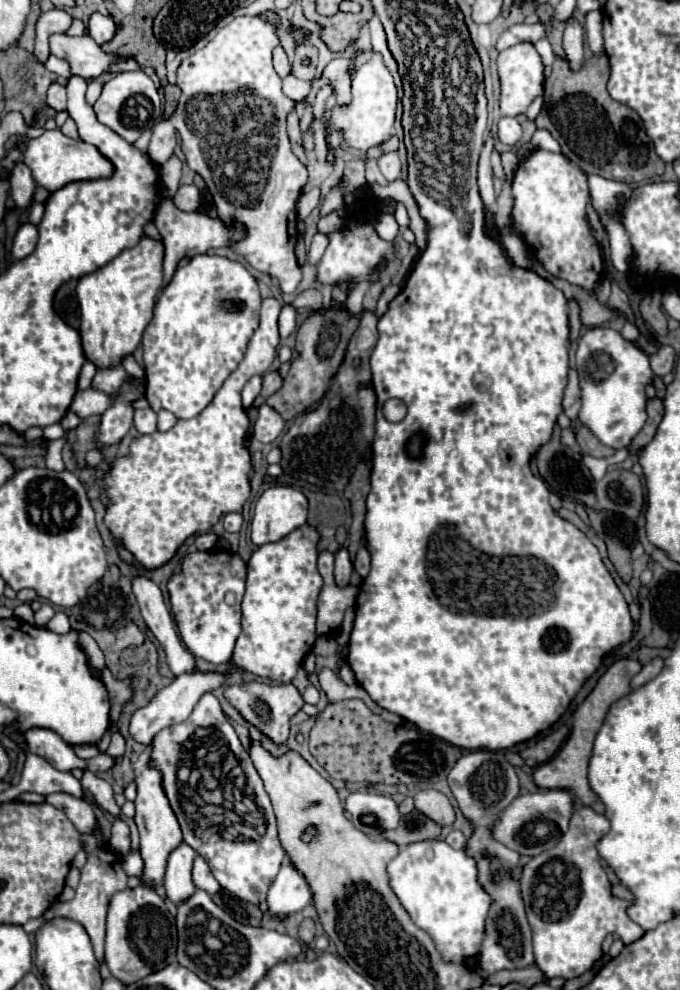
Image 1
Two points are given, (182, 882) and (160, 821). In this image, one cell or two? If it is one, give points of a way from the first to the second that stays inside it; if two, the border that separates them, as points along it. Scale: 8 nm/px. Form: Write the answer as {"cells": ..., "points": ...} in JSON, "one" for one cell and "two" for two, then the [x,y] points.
{"cells":"two","points":[[163,885],[163,877],[166,871],[167,857],[170,855],[170,852],[172,852],[174,848],[177,848],[183,841]]}

